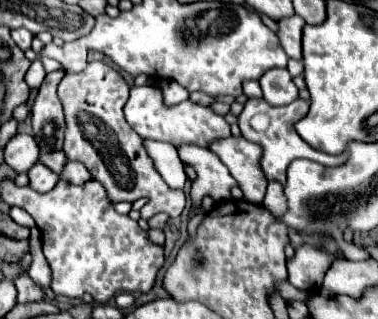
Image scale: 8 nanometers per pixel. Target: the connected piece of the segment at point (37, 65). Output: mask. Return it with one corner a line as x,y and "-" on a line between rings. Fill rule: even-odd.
33,61
31,63
31,67
29,67
29,71
27,71
27,75
25,75
25,81
27,81
27,85
31,87
31,89
39,89
41,87
41,83
43,83
43,79
45,79
45,69
43,69
43,63
41,61

